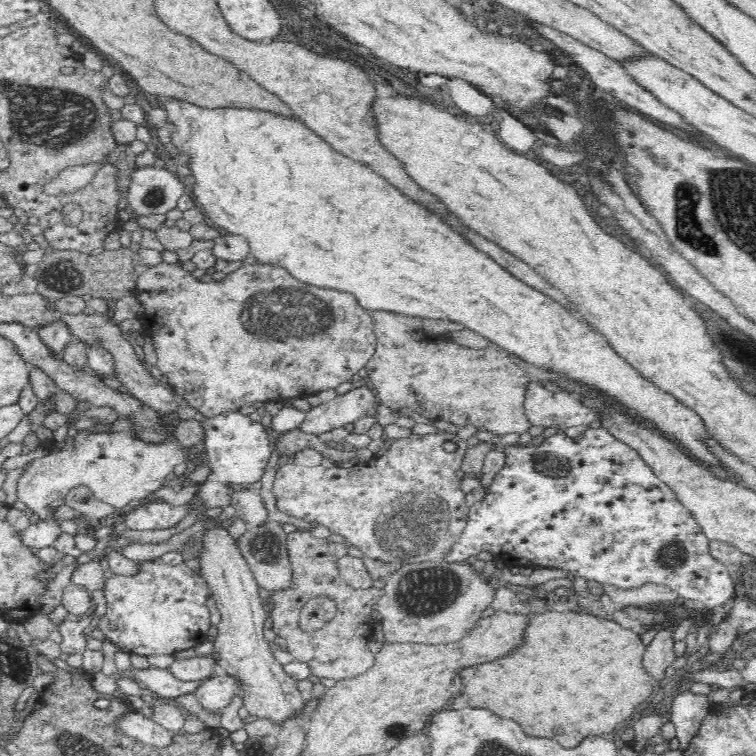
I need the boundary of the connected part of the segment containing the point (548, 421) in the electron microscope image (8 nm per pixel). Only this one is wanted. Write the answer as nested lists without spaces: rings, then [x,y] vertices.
[[[528,380],[525,384],[525,415],[530,417],[533,426],[544,429],[557,426],[562,432],[570,426],[589,425],[598,419],[597,413],[584,406],[580,398],[568,391],[551,392],[542,385],[536,380]]]

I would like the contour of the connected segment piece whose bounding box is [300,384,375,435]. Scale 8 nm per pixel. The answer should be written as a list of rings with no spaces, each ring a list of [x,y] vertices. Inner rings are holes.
[[[366,384],[358,386],[354,390],[348,390],[346,394],[337,394],[331,400],[311,407],[305,413],[300,427],[316,435],[336,426],[353,423],[366,412],[372,412],[374,401],[374,392]]]

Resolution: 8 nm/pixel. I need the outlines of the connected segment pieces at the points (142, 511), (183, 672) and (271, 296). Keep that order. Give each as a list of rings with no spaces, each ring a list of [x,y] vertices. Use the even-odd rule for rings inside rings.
[[[159,500],[157,503],[148,502],[127,512],[123,520],[127,528],[155,529],[171,527],[184,518],[184,507],[170,505]]]
[[[208,655],[175,658],[168,669],[178,680],[186,680],[186,682],[201,681],[219,673],[216,660]]]
[[[162,261],[157,265],[151,266],[148,270],[143,270],[138,275],[134,292],[138,293],[141,302],[145,306],[142,324],[146,324],[146,328],[152,332],[152,338],[154,338],[156,353],[158,353],[155,370],[168,377],[169,382],[176,387],[176,393],[180,394],[182,402],[188,401],[188,404],[193,404],[204,416],[212,416],[212,414],[226,412],[226,410],[236,411],[240,407],[249,406],[257,400],[277,406],[282,399],[308,396],[325,389],[336,389],[341,383],[349,381],[354,374],[358,373],[367,364],[367,361],[373,356],[376,347],[376,337],[374,332],[372,332],[373,321],[368,312],[356,302],[356,298],[352,294],[310,286],[294,278],[284,266],[272,262],[242,263],[238,268],[226,272],[226,276],[221,281],[213,279],[210,282],[202,282],[192,277],[188,270],[180,267],[180,263],[169,264]],[[280,320],[284,320],[286,326],[282,326]]]

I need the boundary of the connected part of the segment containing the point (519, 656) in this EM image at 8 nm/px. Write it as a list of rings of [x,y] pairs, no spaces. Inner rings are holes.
[[[546,607],[542,611],[526,614],[526,624],[524,624],[524,628],[522,628],[522,632],[518,636],[518,642],[512,648],[508,648],[504,654],[496,656],[494,660],[490,658],[490,660],[484,660],[484,662],[462,666],[457,673],[462,678],[462,686],[466,688],[464,694],[466,694],[465,698],[467,698],[470,707],[488,709],[496,716],[501,716],[520,724],[520,728],[530,736],[556,739],[564,747],[570,748],[586,734],[612,736],[616,728],[620,726],[620,722],[628,721],[637,709],[642,708],[644,704],[648,703],[648,698],[652,696],[653,689],[655,688],[654,682],[656,678],[651,676],[642,664],[641,656],[642,650],[644,650],[645,639],[640,638],[641,635],[636,634],[636,631],[624,628],[622,624],[614,620],[608,620],[606,617],[600,618],[600,616],[594,616],[590,612],[574,612],[574,610],[558,612],[558,610],[548,610]]]

